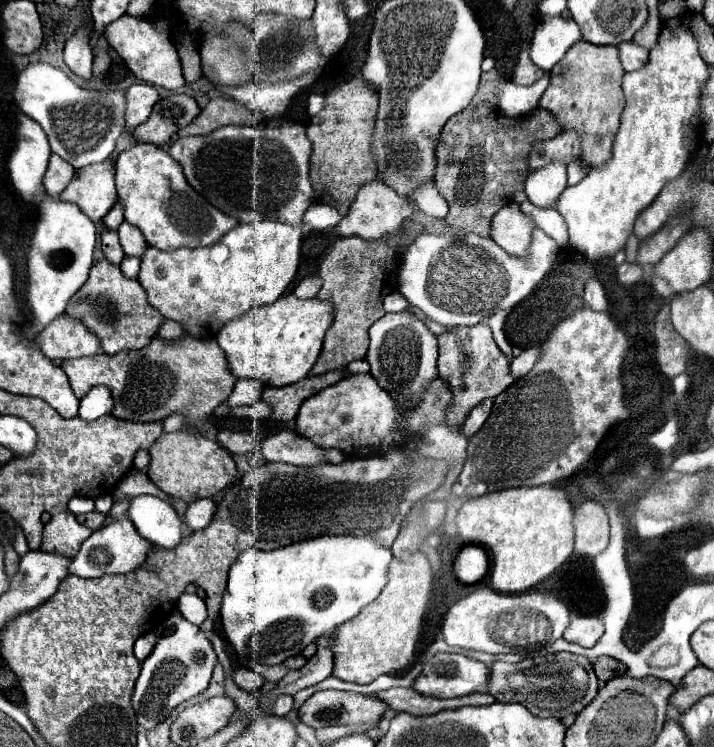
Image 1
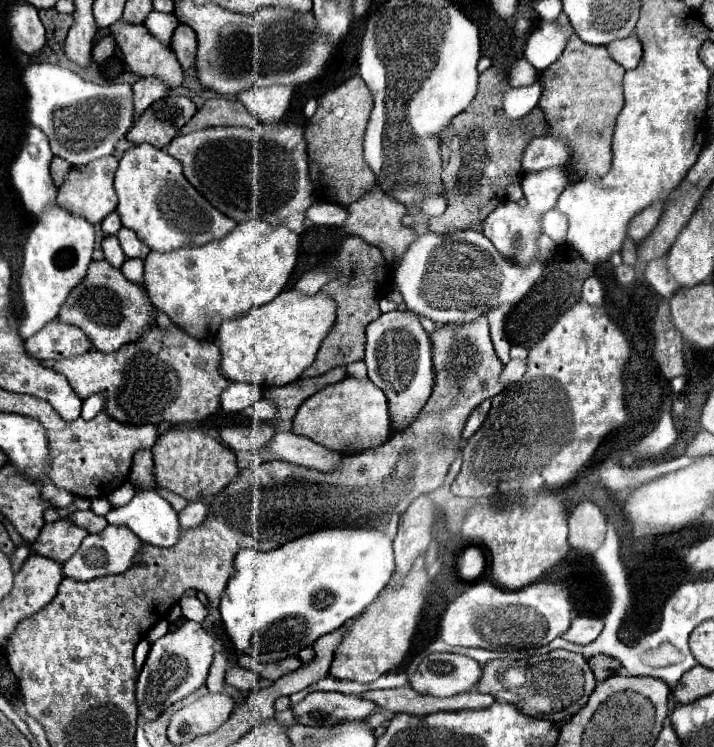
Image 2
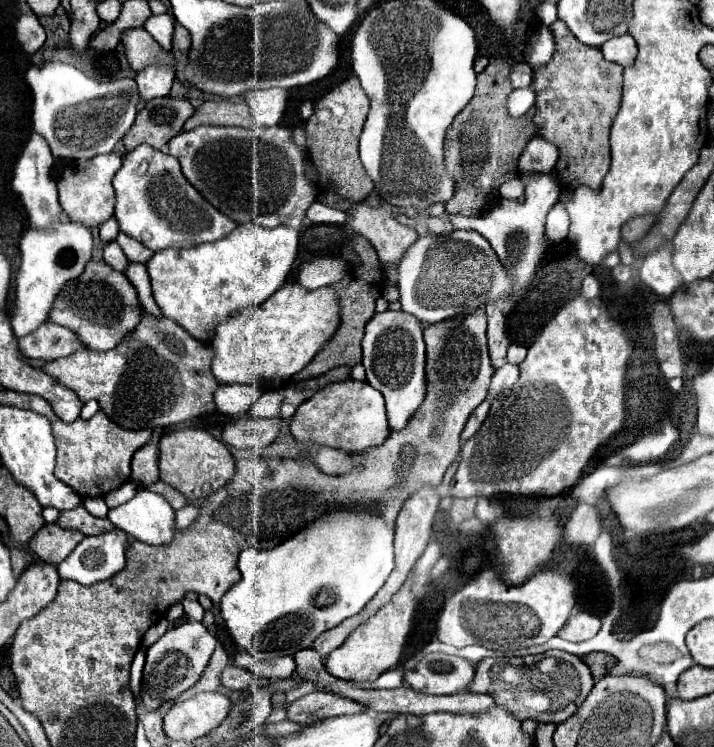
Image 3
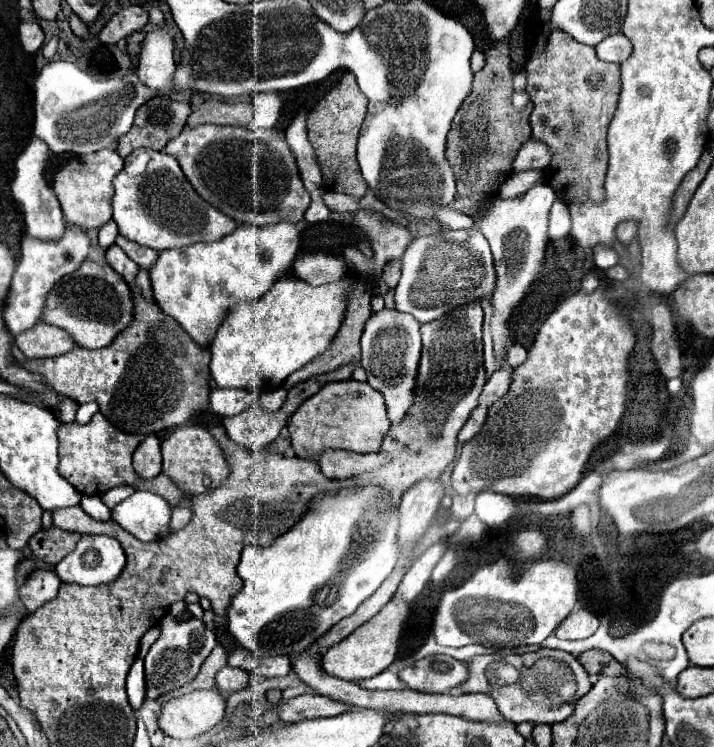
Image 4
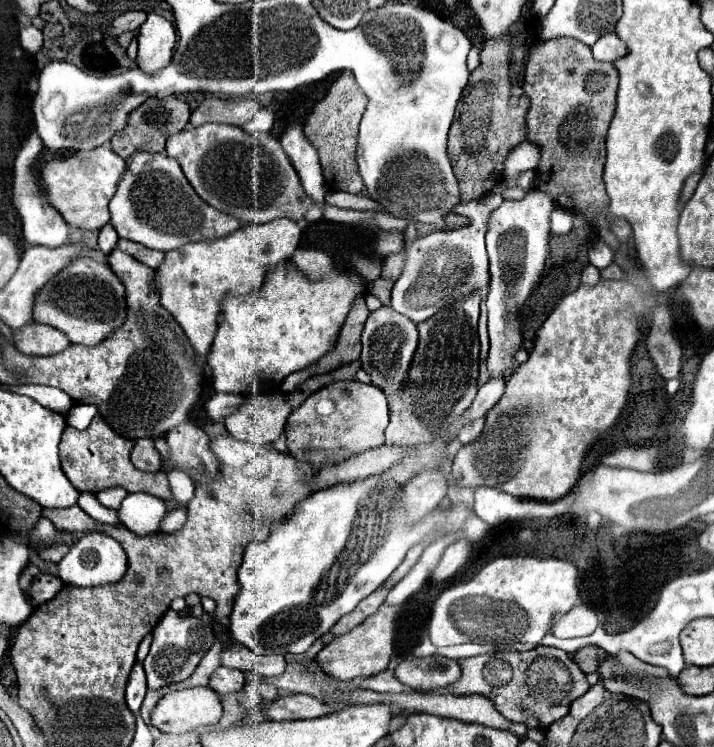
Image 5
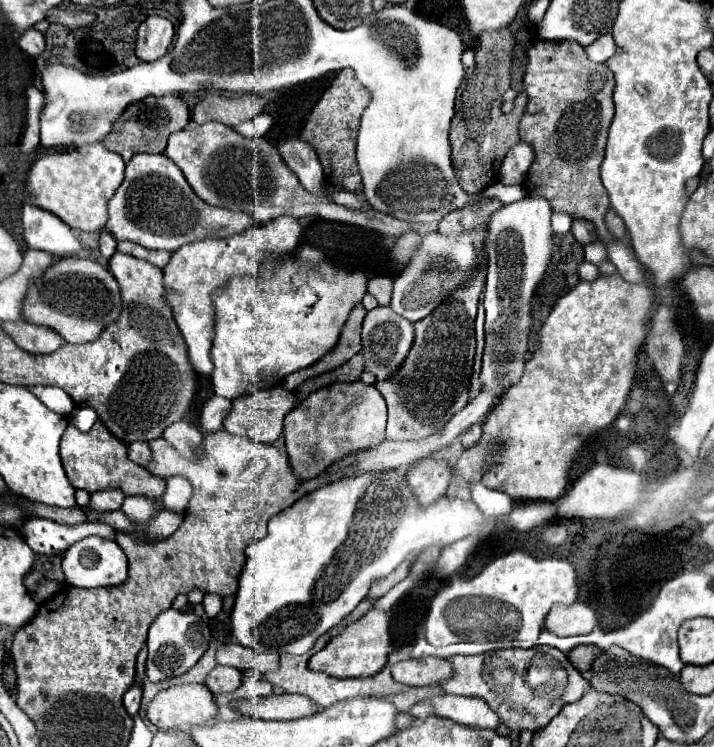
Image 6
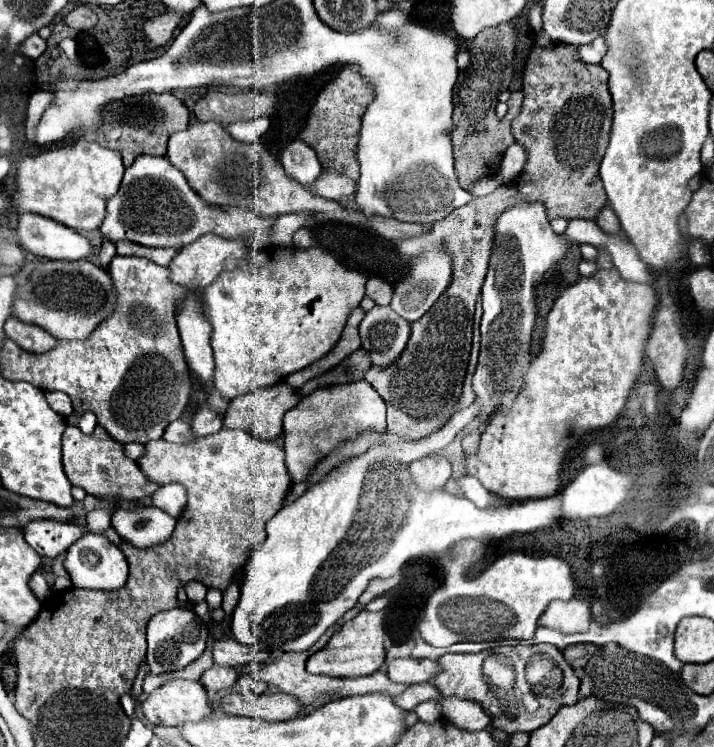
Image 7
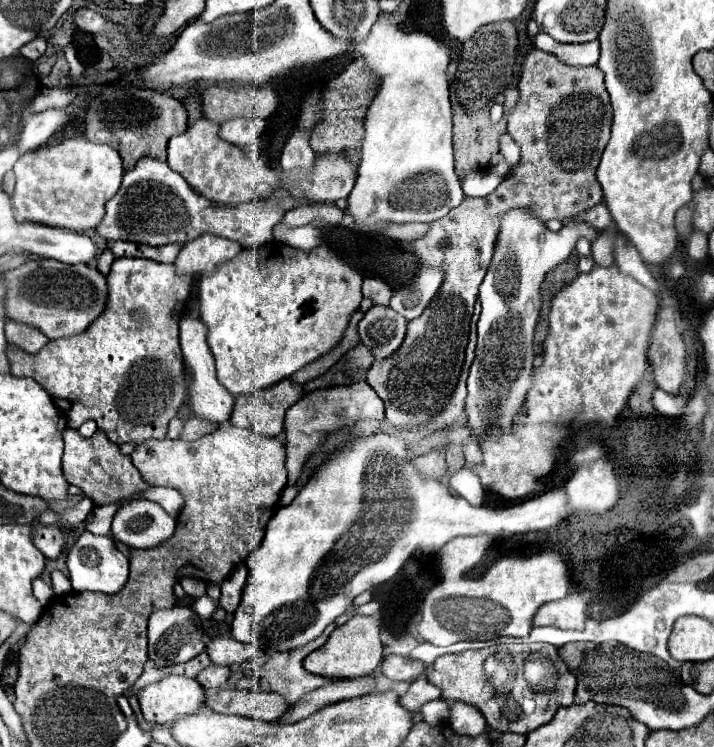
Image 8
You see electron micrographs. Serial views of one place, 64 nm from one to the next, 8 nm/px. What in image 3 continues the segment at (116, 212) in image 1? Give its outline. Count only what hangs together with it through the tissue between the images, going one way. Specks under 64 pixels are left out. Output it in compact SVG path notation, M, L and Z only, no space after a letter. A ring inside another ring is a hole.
M110 218L108 222L104 222L102 226L100 226L100 240L104 242L104 244L108 244L108 242L112 242L116 236L118 236L118 224L116 224L116 220L114 218Z

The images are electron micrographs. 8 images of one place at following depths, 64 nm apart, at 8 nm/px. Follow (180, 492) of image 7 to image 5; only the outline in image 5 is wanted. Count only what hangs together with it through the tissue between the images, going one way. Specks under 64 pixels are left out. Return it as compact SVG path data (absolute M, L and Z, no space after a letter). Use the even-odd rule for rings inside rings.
M172 470L168 472L168 480L170 480L170 490L172 490L172 504L184 508L192 496L194 496L194 484L190 480L190 476L182 470Z

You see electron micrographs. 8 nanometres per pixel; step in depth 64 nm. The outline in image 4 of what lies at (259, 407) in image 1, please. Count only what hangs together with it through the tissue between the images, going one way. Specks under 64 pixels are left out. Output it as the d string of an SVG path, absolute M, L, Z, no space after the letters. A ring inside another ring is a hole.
M278 388L278 390L272 390L272 392L268 392L268 394L262 394L262 396L258 398L258 404L264 406L266 410L272 410L272 412L274 412L274 410L282 408L284 400L286 400L286 390L284 390L284 388Z

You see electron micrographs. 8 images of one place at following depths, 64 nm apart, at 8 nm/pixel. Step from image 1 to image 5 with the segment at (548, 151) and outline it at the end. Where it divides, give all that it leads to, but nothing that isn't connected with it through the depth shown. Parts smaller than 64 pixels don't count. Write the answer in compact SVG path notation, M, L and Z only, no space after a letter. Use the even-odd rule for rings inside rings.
M524 140L522 144L518 144L506 158L504 162L504 180L506 182L514 182L520 174L534 170L538 166L540 160L540 150L536 144Z

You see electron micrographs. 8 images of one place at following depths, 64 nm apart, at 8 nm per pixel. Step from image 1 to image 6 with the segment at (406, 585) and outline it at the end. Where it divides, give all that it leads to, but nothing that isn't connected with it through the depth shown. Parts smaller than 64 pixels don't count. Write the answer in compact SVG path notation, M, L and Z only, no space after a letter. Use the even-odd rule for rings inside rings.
M376 608L368 610L368 614L364 614L360 620L352 622L350 626L346 626L338 636L334 636L326 644L326 648L316 652L310 658L308 668L314 672L324 672L328 676L336 676L336 678L358 678L358 676L372 676L372 674L380 672L390 654L388 622L390 622L388 612L382 612Z

